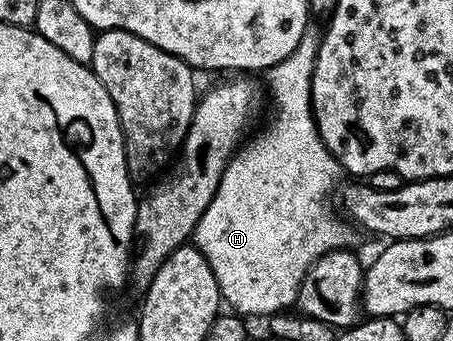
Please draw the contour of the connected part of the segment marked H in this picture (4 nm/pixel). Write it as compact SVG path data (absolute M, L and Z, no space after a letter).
M308 26L302 33L302 39L298 41L298 49L294 49L294 53L290 53L290 57L278 61L278 65L268 68L266 72L266 78L268 78L266 95L270 100L270 107L272 103L272 120L269 121L268 127L262 128L252 140L249 138L233 155L232 160L228 162L226 169L222 173L222 181L218 181L218 189L214 193L206 213L202 213L202 217L196 226L194 246L200 250L202 257L206 257L206 261L214 273L214 281L218 281L221 300L227 306L229 303L232 306L229 308L241 317L249 317L248 315L271 317L285 309L291 308L295 304L296 295L300 291L302 281L306 277L306 273L314 265L314 261L318 261L318 257L322 257L331 251L343 251L351 248L353 246L352 242L355 241L356 234L358 234L357 228L347 218L341 217L339 214L336 216L332 212L331 205L328 204L328 194L335 189L336 182L339 181L340 175L342 176L342 168L340 162L330 153L330 149L326 149L326 145L318 133L316 122L312 116L312 74L314 73L316 54L320 48L321 38L321 32L319 30L315 31L315 26Z

